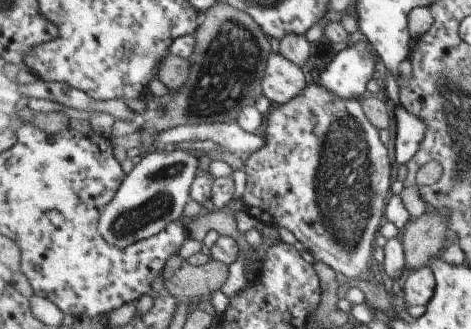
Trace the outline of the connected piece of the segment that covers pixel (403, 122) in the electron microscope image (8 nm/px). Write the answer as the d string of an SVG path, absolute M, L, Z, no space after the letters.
M402 104L394 107L396 119L395 158L407 165L421 150L421 143L428 133L428 123L412 115Z

